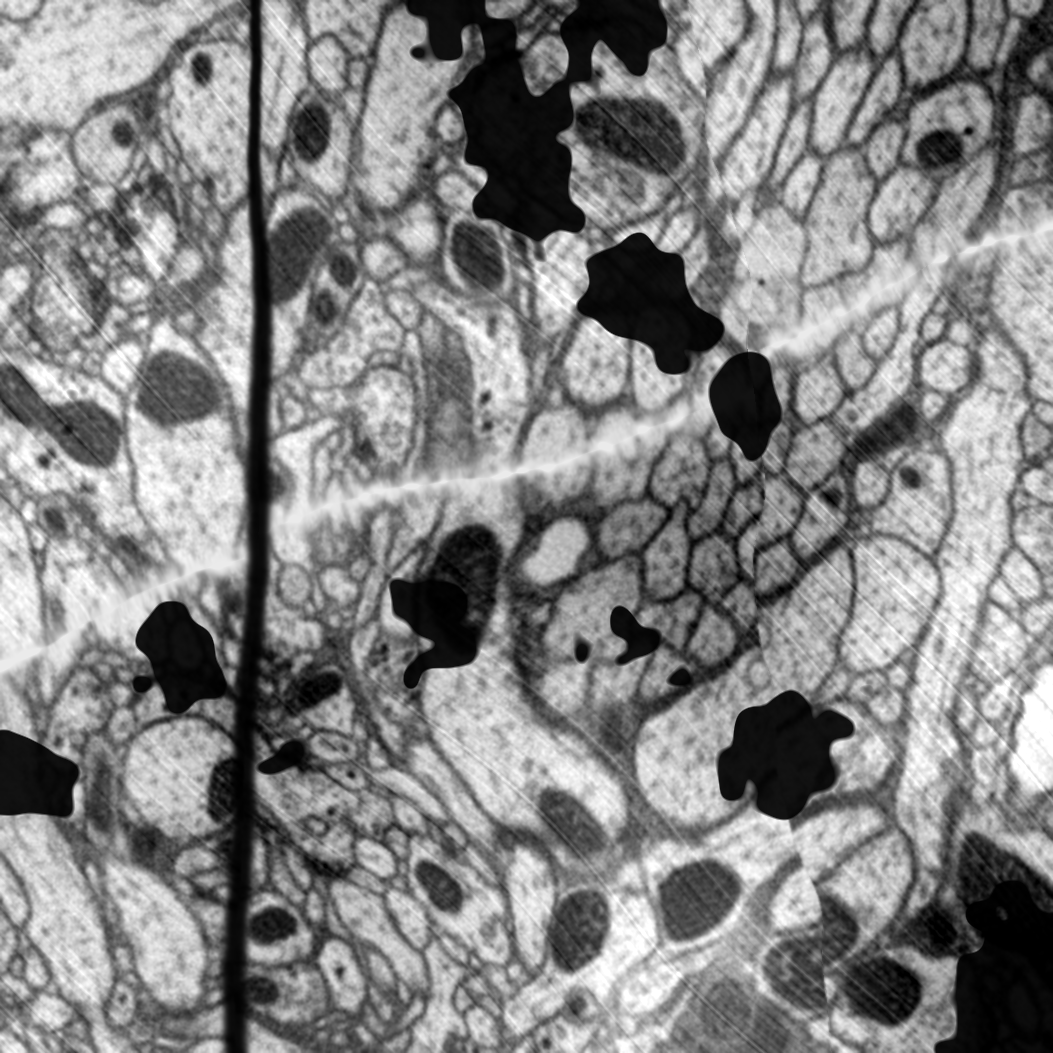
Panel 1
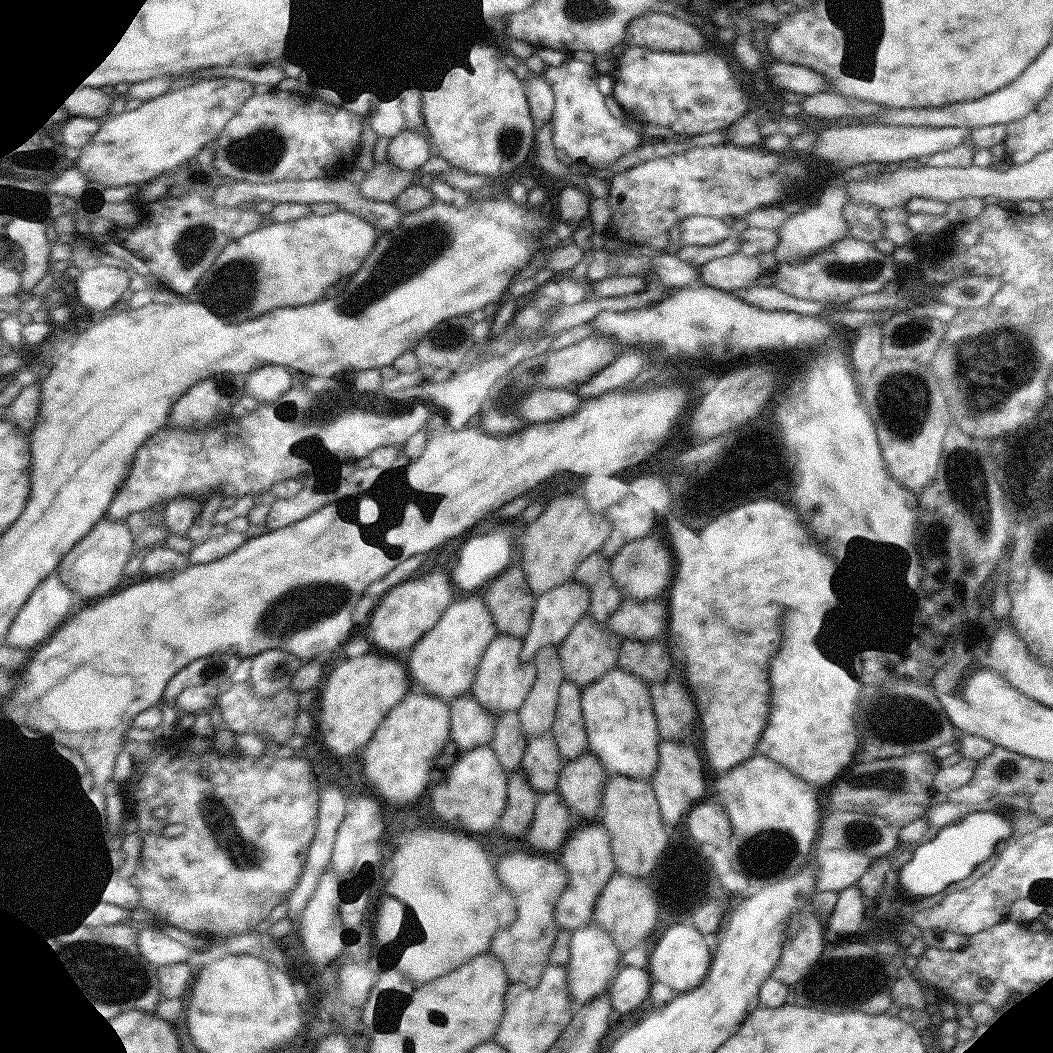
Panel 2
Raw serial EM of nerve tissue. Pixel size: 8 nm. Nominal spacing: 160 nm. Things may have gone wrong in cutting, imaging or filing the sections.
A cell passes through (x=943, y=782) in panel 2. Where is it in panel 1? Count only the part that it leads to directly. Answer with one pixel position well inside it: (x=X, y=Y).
(x=994, y=704)

